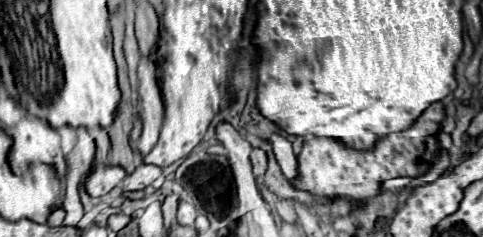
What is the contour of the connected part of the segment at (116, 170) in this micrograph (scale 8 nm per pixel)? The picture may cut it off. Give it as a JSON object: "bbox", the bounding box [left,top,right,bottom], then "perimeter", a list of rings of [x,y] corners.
{"bbox":[86,166,126,196],"perimeter":[[[94,166],[86,178],[86,190],[90,196],[104,196],[126,176],[126,170],[120,166]]]}

